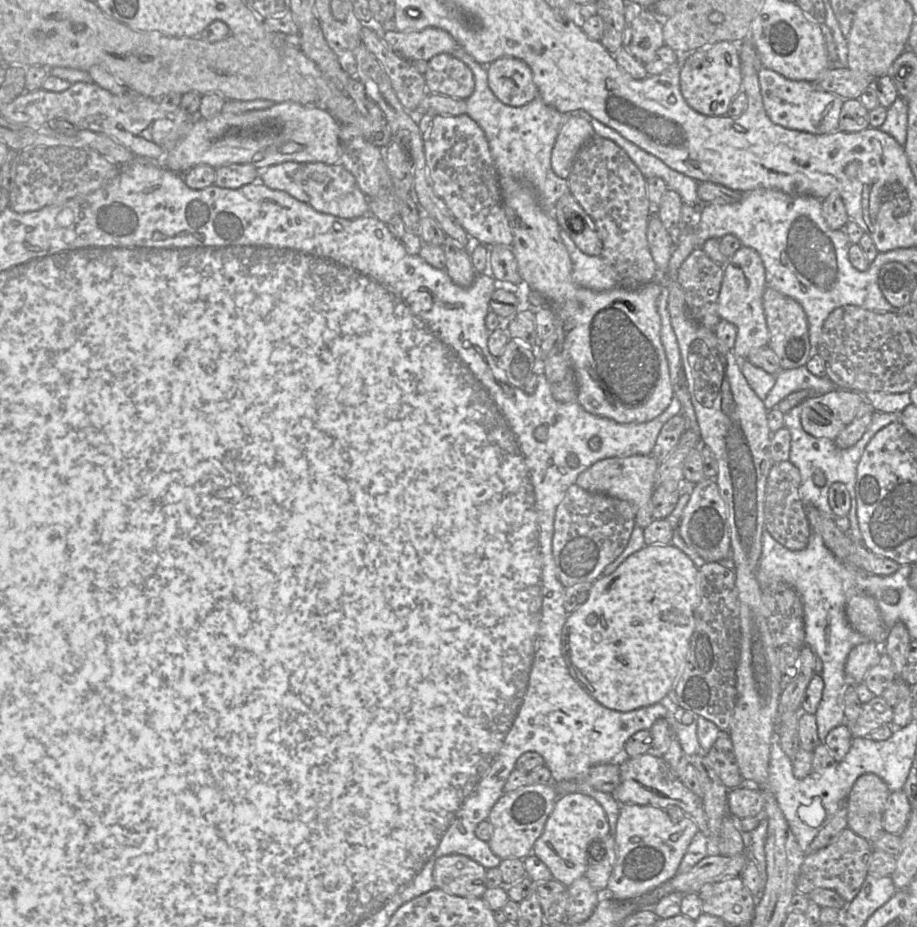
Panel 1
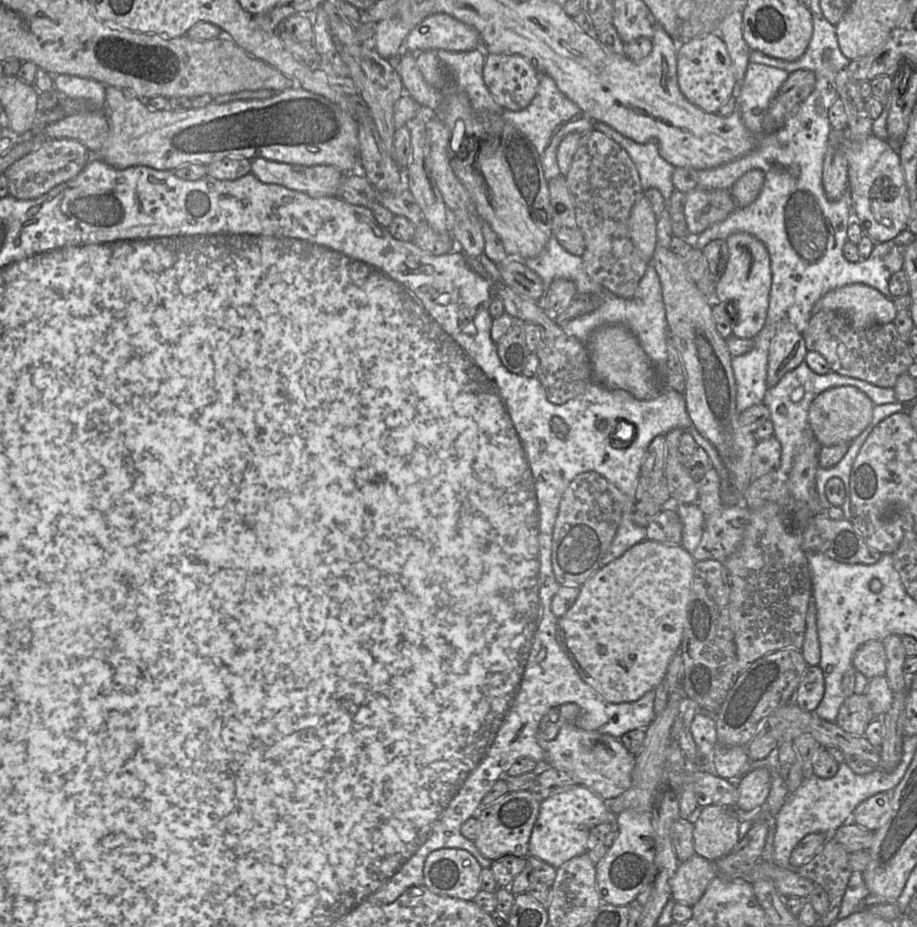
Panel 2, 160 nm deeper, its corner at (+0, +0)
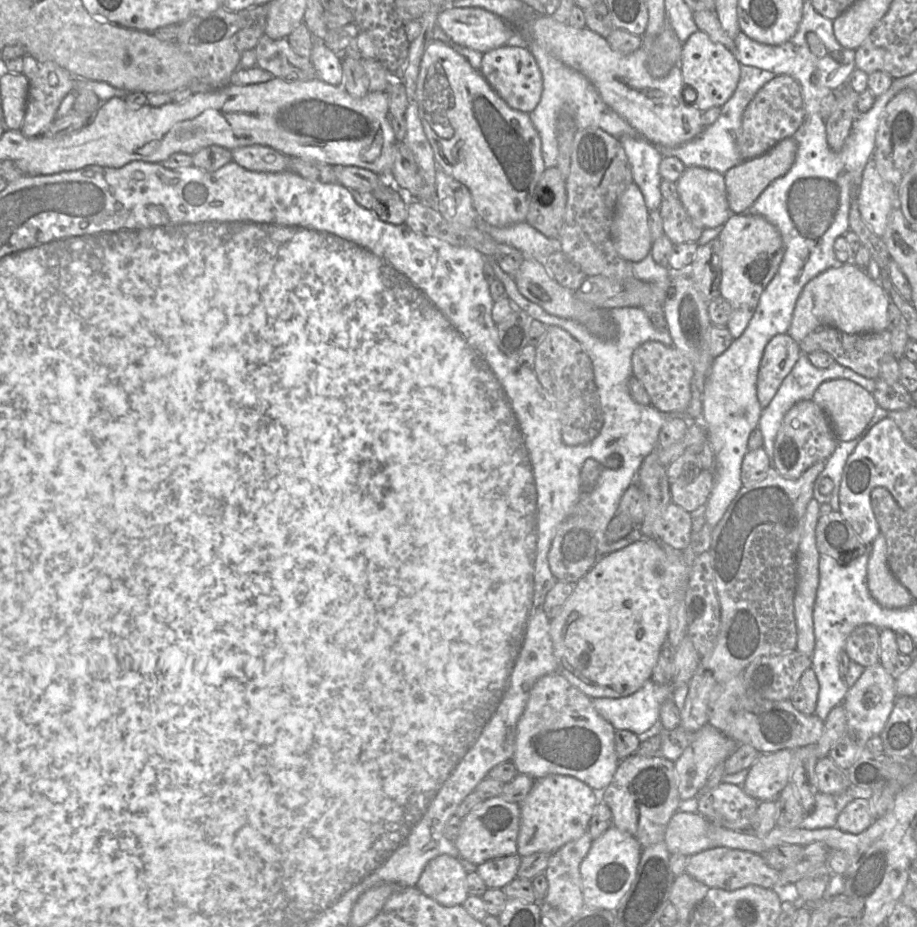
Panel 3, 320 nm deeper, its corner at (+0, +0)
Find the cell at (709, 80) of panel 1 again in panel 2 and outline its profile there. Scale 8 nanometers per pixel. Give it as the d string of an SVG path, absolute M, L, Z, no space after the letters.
M718 33L700 35L682 44L677 53L678 86L685 98L707 113L717 113L732 96L738 82L727 47Z

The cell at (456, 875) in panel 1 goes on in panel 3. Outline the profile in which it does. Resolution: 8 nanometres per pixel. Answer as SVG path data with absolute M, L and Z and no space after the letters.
M442 854L425 866L416 887L444 906L459 906L467 899L467 874L460 861Z

